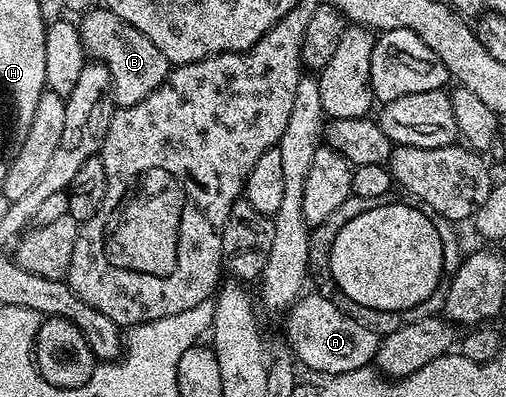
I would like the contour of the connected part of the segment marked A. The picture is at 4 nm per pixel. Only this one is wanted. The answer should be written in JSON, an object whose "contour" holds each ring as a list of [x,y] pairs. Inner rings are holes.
{"contour":[[[307,295],[297,299],[286,311],[291,354],[310,370],[325,371],[328,377],[369,366],[376,358],[381,336],[366,329],[366,325],[358,325],[352,314],[343,311],[338,304],[331,303],[326,296]]]}

